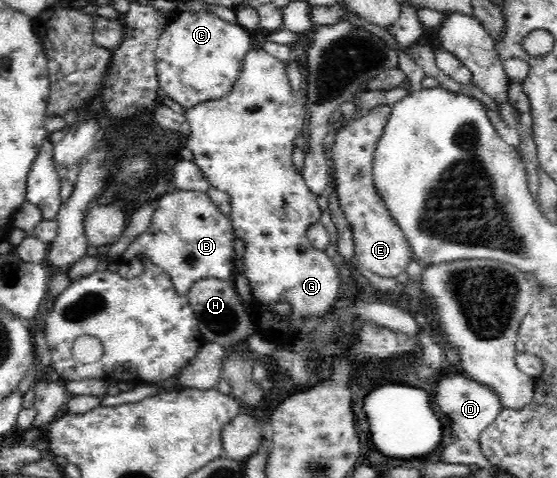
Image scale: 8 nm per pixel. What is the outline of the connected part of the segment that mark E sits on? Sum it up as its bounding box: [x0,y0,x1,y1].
[332,104,414,278]

